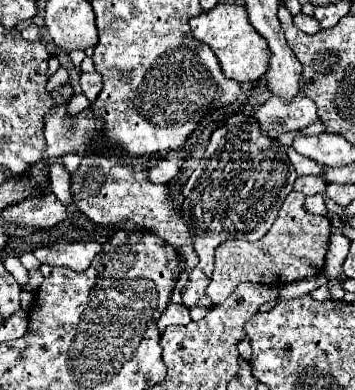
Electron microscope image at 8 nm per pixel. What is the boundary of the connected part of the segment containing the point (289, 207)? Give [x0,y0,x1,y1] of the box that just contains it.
[206,193,332,305]

